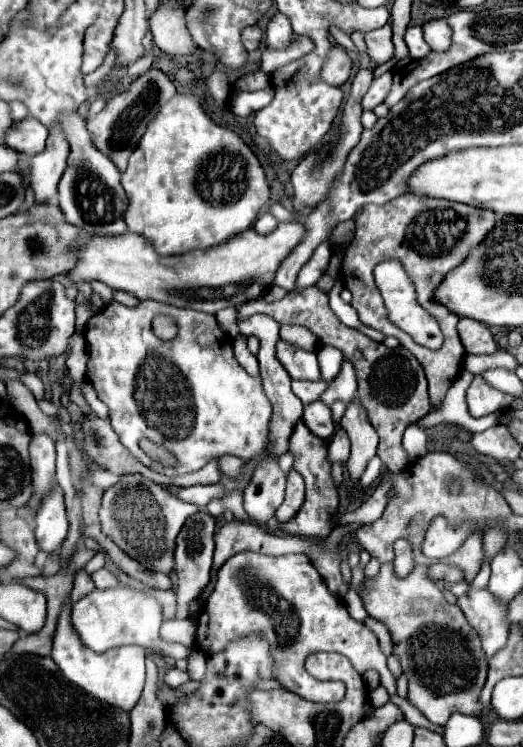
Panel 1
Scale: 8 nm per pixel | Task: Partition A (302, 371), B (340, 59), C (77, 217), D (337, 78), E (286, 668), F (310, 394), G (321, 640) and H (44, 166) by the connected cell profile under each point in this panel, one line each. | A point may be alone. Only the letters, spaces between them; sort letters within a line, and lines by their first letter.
A
B D
C
E G
F
H

